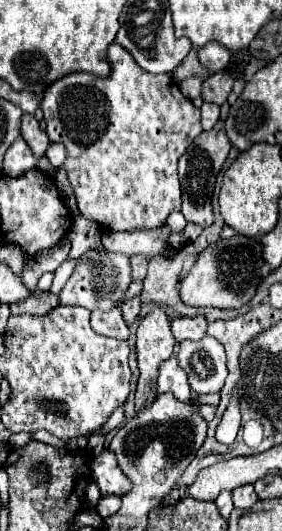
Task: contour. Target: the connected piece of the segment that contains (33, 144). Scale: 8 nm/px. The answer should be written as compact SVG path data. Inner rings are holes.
M23 114L21 136L23 136L25 142L29 144L31 152L35 154L35 158L43 158L43 156L45 156L45 150L49 148L49 138L47 138L47 134L39 128L39 122L35 120L35 116Z

